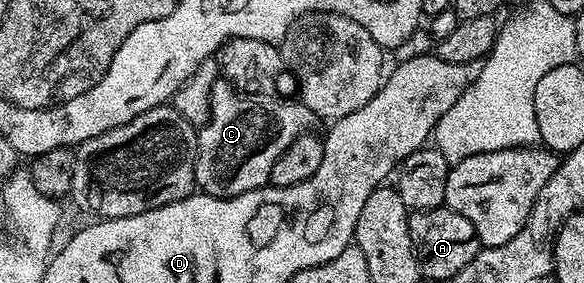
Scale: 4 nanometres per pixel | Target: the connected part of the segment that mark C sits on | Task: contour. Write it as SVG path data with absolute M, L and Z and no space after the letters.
M218 79L212 91L212 113L203 128L198 132L198 150L196 151L196 188L206 196L237 196L246 194L255 188L268 184L270 170L274 162L282 158L286 146L294 142L314 123L311 110L303 102L292 100L275 100L272 94L256 95L237 90L233 85Z

